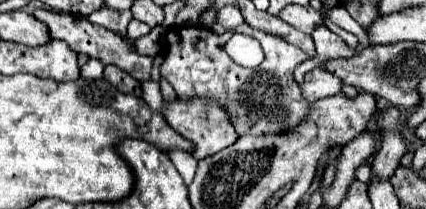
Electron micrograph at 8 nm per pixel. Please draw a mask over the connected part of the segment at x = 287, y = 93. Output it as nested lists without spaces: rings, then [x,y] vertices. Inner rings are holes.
[[[243,23],[237,27],[237,33],[255,37],[265,53],[265,59],[259,67],[245,69],[225,53],[225,45],[233,33],[235,31],[225,31],[223,35],[217,35],[205,27],[173,29],[167,35],[161,77],[173,85],[181,99],[197,95],[221,101],[229,117],[233,117],[233,125],[239,135],[271,135],[297,127],[297,123],[301,123],[309,111],[309,103],[301,97],[301,91],[297,91],[297,81],[293,79],[293,69],[307,59],[305,53],[299,53],[297,47],[281,41],[279,37],[249,29],[249,25]]]

